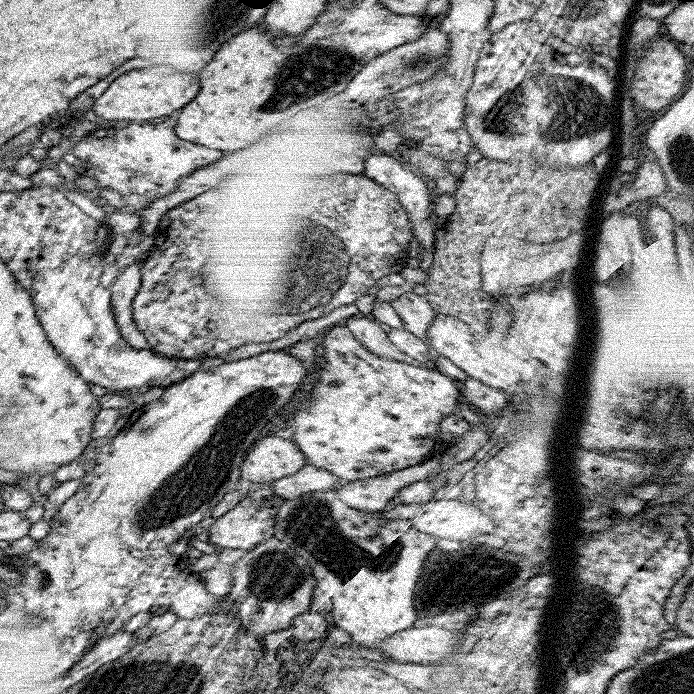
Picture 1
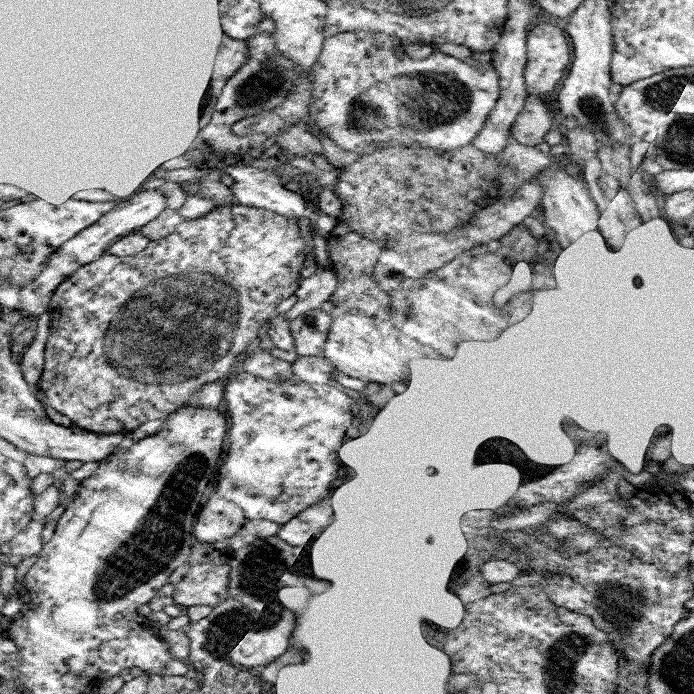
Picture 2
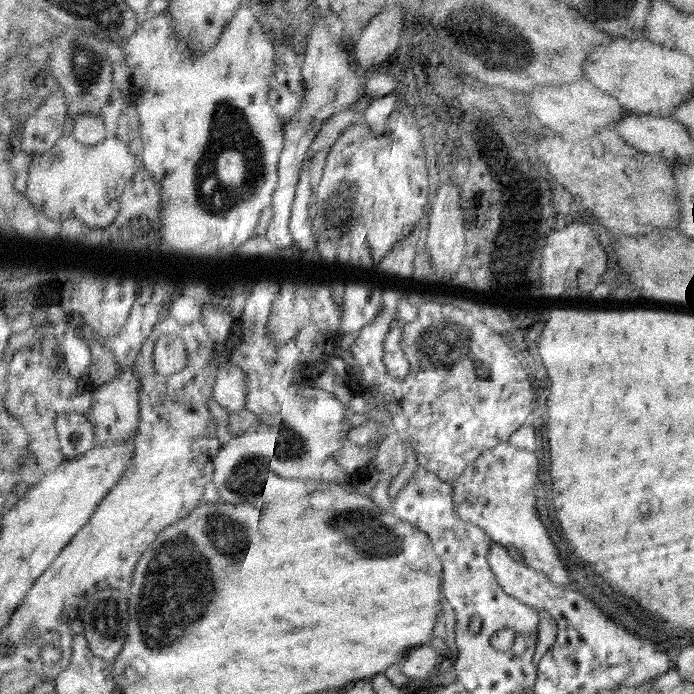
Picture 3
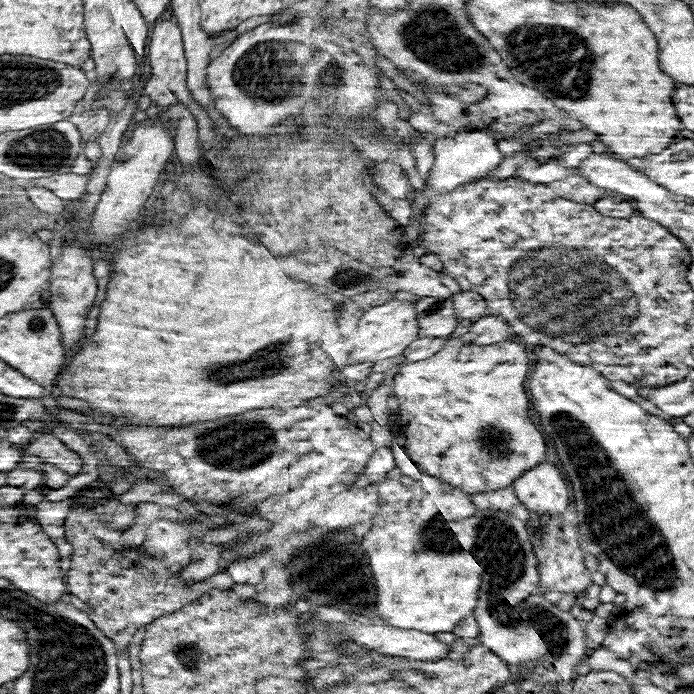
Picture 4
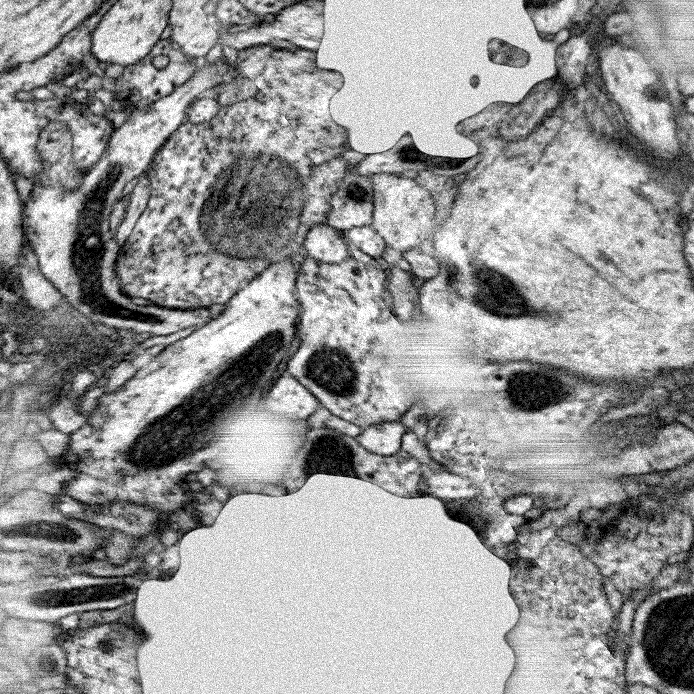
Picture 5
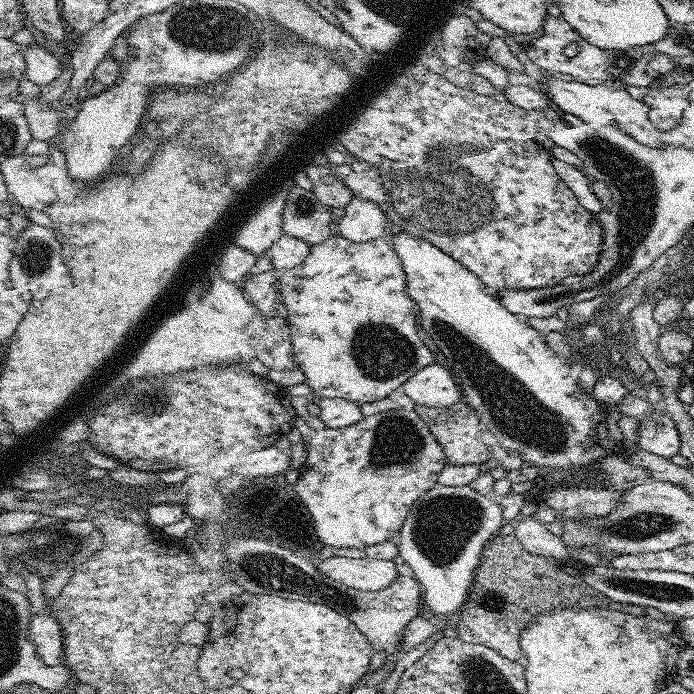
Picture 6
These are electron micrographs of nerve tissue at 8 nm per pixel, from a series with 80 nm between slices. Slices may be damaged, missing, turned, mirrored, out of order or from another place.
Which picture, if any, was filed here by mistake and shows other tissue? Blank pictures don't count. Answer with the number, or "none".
3

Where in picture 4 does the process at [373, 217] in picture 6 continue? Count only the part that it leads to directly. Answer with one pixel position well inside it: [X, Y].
[489, 330]

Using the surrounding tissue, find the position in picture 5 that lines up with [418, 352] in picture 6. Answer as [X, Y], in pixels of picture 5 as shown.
[298, 363]

